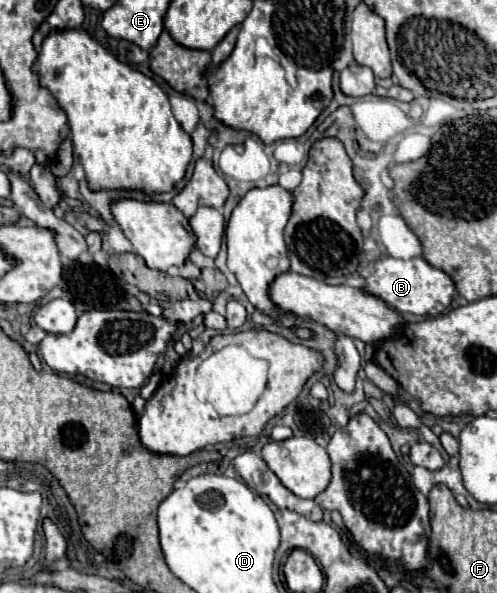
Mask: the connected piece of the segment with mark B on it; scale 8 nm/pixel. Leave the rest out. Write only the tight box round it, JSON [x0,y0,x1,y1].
[363,256,455,316]

